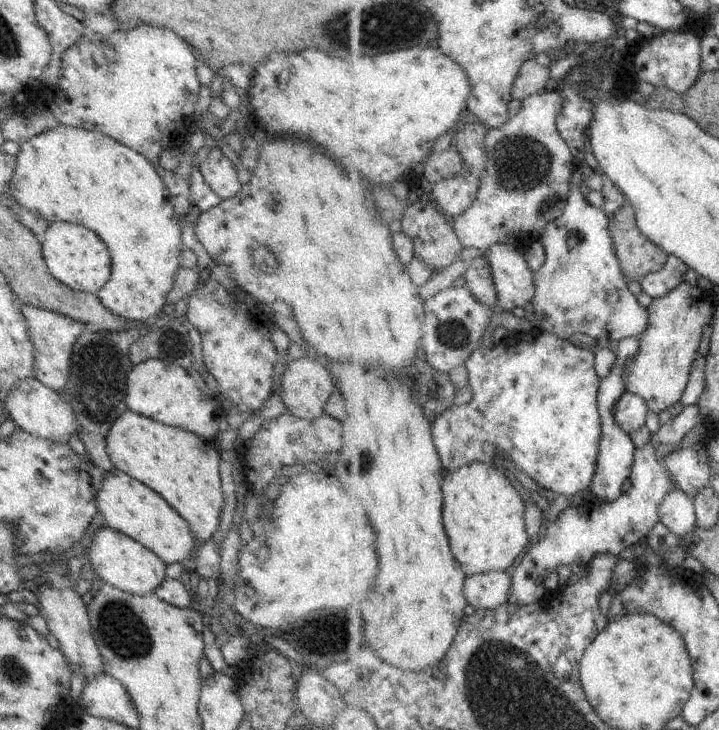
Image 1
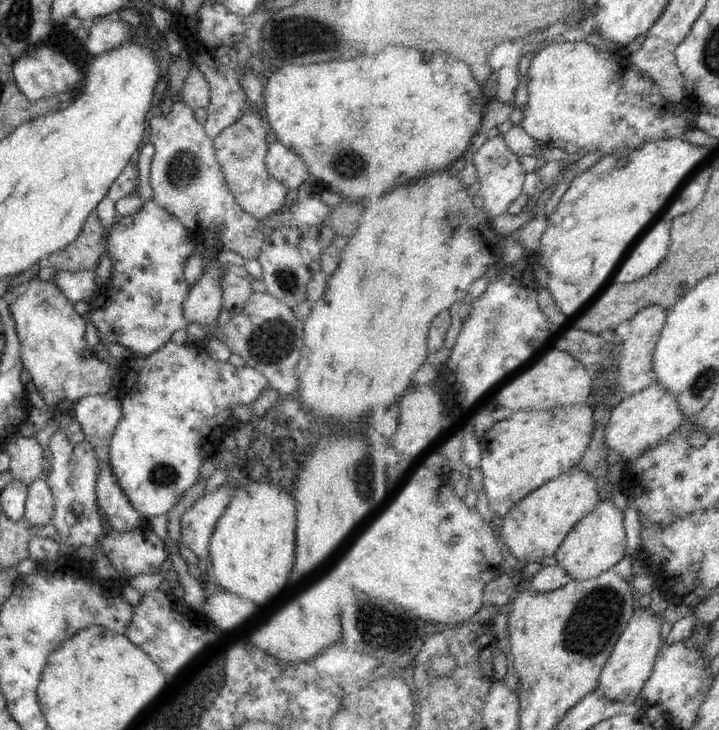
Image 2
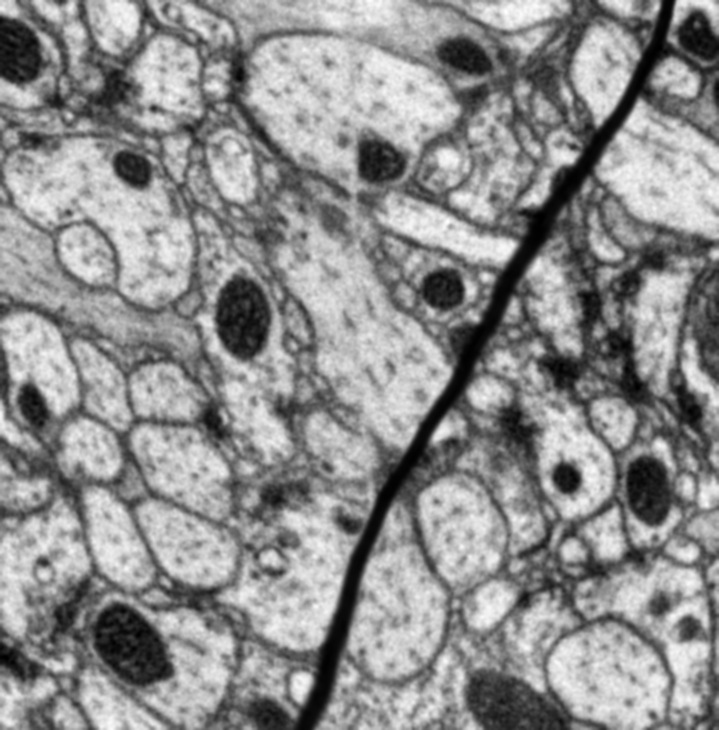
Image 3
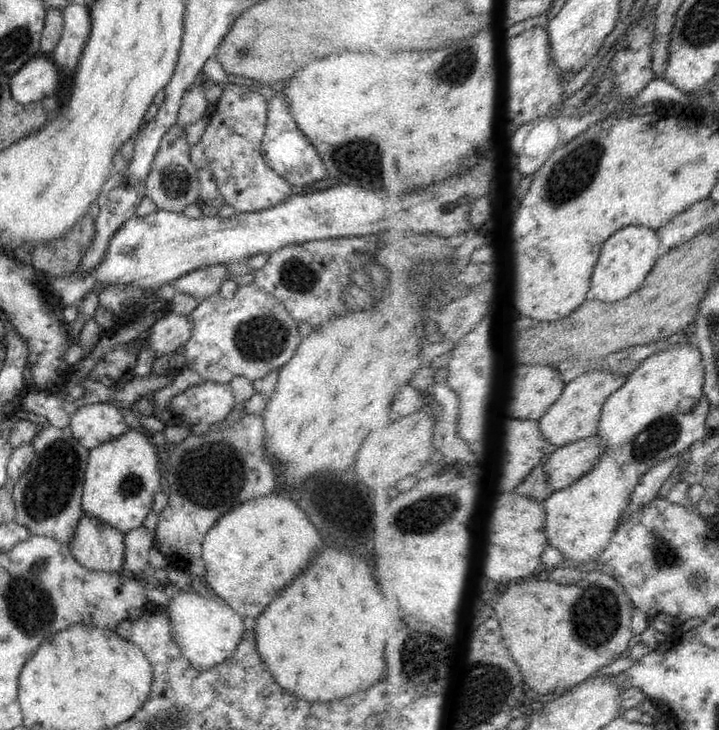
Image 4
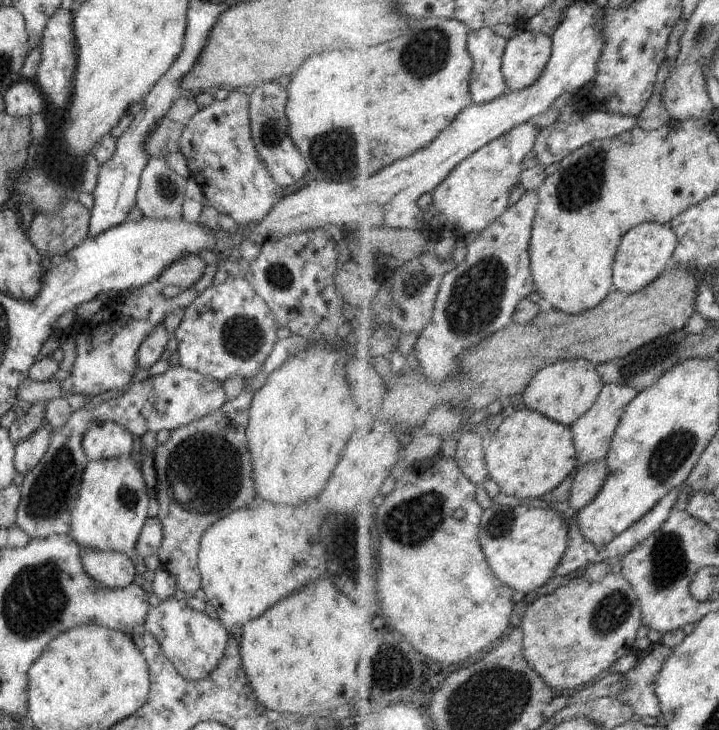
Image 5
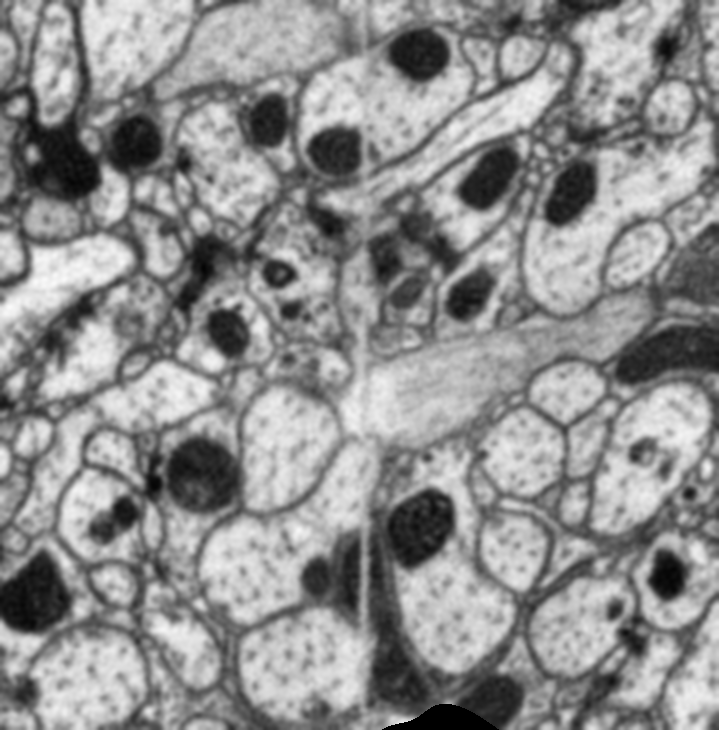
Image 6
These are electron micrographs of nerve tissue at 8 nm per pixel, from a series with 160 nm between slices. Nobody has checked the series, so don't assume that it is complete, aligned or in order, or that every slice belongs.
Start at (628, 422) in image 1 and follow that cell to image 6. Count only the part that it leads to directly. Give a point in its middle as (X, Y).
(108, 449)

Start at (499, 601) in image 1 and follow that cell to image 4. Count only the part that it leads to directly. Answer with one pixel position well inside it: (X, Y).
(206, 629)

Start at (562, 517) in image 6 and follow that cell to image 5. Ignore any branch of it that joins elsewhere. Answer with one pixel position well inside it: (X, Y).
(590, 479)

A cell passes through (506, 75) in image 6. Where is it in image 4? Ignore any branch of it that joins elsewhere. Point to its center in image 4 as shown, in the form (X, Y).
(529, 90)

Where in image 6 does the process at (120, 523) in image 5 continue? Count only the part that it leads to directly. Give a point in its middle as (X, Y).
(99, 517)

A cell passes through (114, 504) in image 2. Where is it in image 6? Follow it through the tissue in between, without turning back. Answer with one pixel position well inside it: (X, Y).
(115, 584)

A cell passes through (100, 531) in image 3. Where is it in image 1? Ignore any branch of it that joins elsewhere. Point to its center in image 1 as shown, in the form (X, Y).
(119, 562)

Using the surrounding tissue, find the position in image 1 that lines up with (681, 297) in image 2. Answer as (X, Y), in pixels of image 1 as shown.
(27, 307)

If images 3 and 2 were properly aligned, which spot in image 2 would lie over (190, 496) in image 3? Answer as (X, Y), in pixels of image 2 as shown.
(521, 474)

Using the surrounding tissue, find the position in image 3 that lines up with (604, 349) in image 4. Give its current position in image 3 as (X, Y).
(96, 336)

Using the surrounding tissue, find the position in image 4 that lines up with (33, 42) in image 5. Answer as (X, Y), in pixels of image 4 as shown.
(39, 30)

